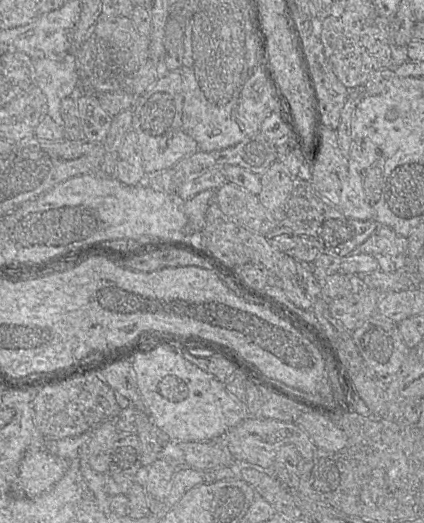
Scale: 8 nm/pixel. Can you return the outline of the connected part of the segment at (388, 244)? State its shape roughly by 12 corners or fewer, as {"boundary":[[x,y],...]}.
{"boundary":[[379,224],[351,254],[369,254],[378,270],[407,263],[407,238]]}

